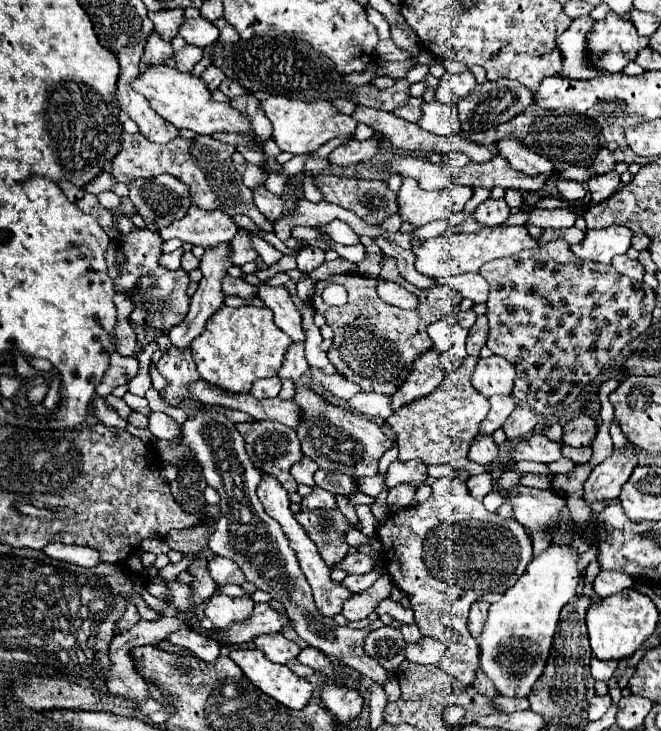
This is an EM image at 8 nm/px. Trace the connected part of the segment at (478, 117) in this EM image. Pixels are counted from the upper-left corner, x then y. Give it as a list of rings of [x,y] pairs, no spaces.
[[[497,80],[497,82],[477,84],[473,88],[473,94],[467,94],[465,98],[461,98],[461,102],[457,102],[461,130],[463,132],[485,132],[485,130],[521,114],[531,104],[533,104],[533,92],[515,80]]]

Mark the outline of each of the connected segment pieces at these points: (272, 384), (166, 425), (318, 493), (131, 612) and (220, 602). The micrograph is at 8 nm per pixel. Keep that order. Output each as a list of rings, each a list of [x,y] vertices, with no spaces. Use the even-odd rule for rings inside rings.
[[[277,376],[273,378],[263,378],[263,380],[257,380],[253,382],[253,390],[251,394],[255,398],[275,398],[281,390],[281,380]]]
[[[151,412],[149,414],[149,430],[161,440],[171,440],[179,432],[173,418],[163,414],[163,412]]]
[[[313,486],[311,494],[303,496],[301,506],[313,510],[313,508],[335,508],[337,504],[335,504],[335,496],[331,492],[327,492],[327,490],[319,488],[319,486]]]
[[[127,600],[125,614],[123,614],[123,616],[119,618],[119,622],[115,624],[115,632],[117,632],[117,634],[123,634],[125,630],[133,628],[133,626],[135,626],[139,620],[141,620],[141,618],[139,618],[139,614],[137,614],[137,608],[135,608],[135,604]]]
[[[213,594],[205,606],[205,616],[213,622],[215,628],[227,628],[249,618],[253,606],[255,602],[249,596],[231,598],[225,594]]]

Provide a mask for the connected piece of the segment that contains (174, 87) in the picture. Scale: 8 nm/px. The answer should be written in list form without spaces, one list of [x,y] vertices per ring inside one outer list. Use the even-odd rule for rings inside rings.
[[[149,66],[131,82],[133,90],[143,94],[149,106],[175,128],[187,128],[197,134],[215,134],[215,132],[241,132],[249,130],[249,118],[245,118],[239,110],[235,110],[229,102],[221,104],[211,98],[205,82],[193,74],[181,74],[167,66]]]

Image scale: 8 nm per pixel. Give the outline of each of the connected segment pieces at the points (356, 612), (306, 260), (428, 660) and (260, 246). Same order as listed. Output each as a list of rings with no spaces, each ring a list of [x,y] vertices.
[[[383,574],[369,590],[349,596],[349,598],[343,602],[341,614],[343,614],[349,622],[351,622],[351,620],[363,620],[363,618],[367,618],[367,616],[377,608],[377,604],[383,600],[383,592],[391,592],[391,590],[393,590],[393,582],[391,582],[391,578],[389,578],[387,574]]]
[[[301,248],[297,254],[297,268],[301,272],[311,272],[325,262],[325,252],[319,248]]]
[[[421,636],[419,642],[407,644],[405,658],[427,666],[427,664],[437,664],[441,660],[443,652],[445,652],[445,646],[441,642],[437,642],[435,638],[429,638],[429,636]]]
[[[253,234],[253,248],[259,252],[259,256],[261,256],[269,266],[273,266],[273,264],[283,256],[283,252],[279,252],[277,248],[273,248],[273,246],[267,244],[265,240],[257,238],[255,234]]]

